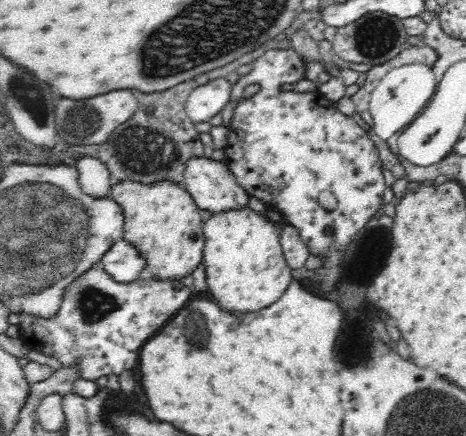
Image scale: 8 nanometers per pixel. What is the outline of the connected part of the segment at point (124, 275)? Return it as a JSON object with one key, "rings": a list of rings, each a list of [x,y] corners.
{"rings":[[[119,240],[105,252],[96,267],[103,268],[120,284],[129,284],[144,277],[147,260],[131,242]]]}

